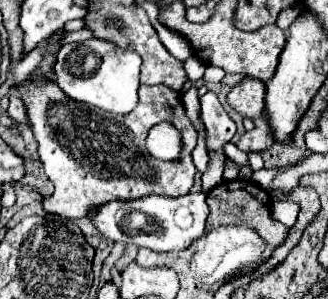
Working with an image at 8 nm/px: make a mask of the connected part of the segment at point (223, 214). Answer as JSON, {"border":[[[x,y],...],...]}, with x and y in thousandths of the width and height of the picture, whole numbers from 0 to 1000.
{"border":[[[716,599],[716,605],[674,605],[668,619],[655,619],[637,639],[637,732],[631,732],[631,766],[637,759],[668,759],[668,753],[765,753],[814,813],[814,846],[808,860],[826,860],[832,833],[857,819],[857,806],[869,806],[881,759],[869,759],[863,746],[838,739],[826,726],[820,686],[826,659],[765,599]]]}

